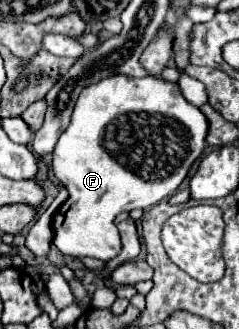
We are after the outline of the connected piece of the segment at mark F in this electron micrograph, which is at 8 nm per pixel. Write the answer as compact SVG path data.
M112 75L82 89L70 127L62 133L53 151L52 170L56 181L68 189L68 201L52 219L54 245L72 257L96 257L110 261L120 253L120 235L114 217L122 211L146 209L172 197L186 177L190 165L206 147L208 121L202 111L190 105L176 83L160 77L128 77Z

